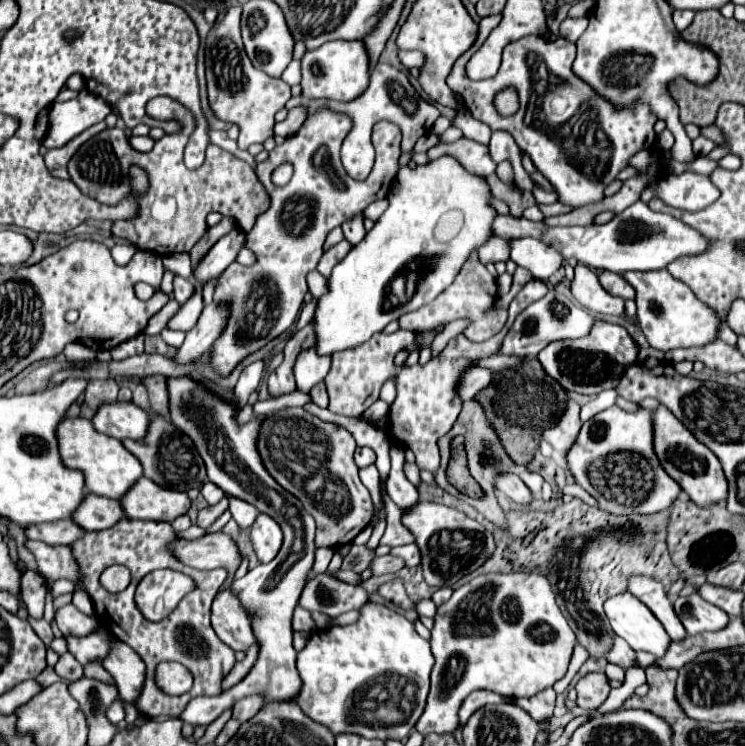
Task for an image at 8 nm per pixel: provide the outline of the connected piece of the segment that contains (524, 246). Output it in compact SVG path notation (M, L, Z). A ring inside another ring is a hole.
M532 237L510 239L510 259L540 281L548 281L548 277L564 263L558 251Z

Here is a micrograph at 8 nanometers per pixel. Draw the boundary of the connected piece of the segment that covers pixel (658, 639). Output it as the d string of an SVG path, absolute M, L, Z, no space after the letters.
M630 593L610 597L604 603L604 611L614 633L622 637L634 651L652 653L656 659L666 655L672 639L664 625L638 597Z

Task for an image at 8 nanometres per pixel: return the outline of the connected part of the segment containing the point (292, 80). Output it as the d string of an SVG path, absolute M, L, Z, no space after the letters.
M292 61L292 63L284 69L282 79L284 79L288 85L298 85L298 83L300 83L300 61Z

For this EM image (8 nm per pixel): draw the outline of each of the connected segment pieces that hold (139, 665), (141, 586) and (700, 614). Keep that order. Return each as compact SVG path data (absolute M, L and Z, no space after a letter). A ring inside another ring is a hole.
M118 641L118 649L110 653L110 657L106 657L102 665L114 677L120 699L124 699L130 705L136 705L136 699L140 697L146 679L146 665L138 657L138 653L134 653L134 649Z
M158 569L144 575L138 583L136 603L146 619L162 621L194 589L196 583L188 575L172 569Z
M700 595L696 597L678 597L674 601L674 609L682 619L688 635L700 635L706 631L720 631L728 625L728 615L714 607L708 601L702 601Z

